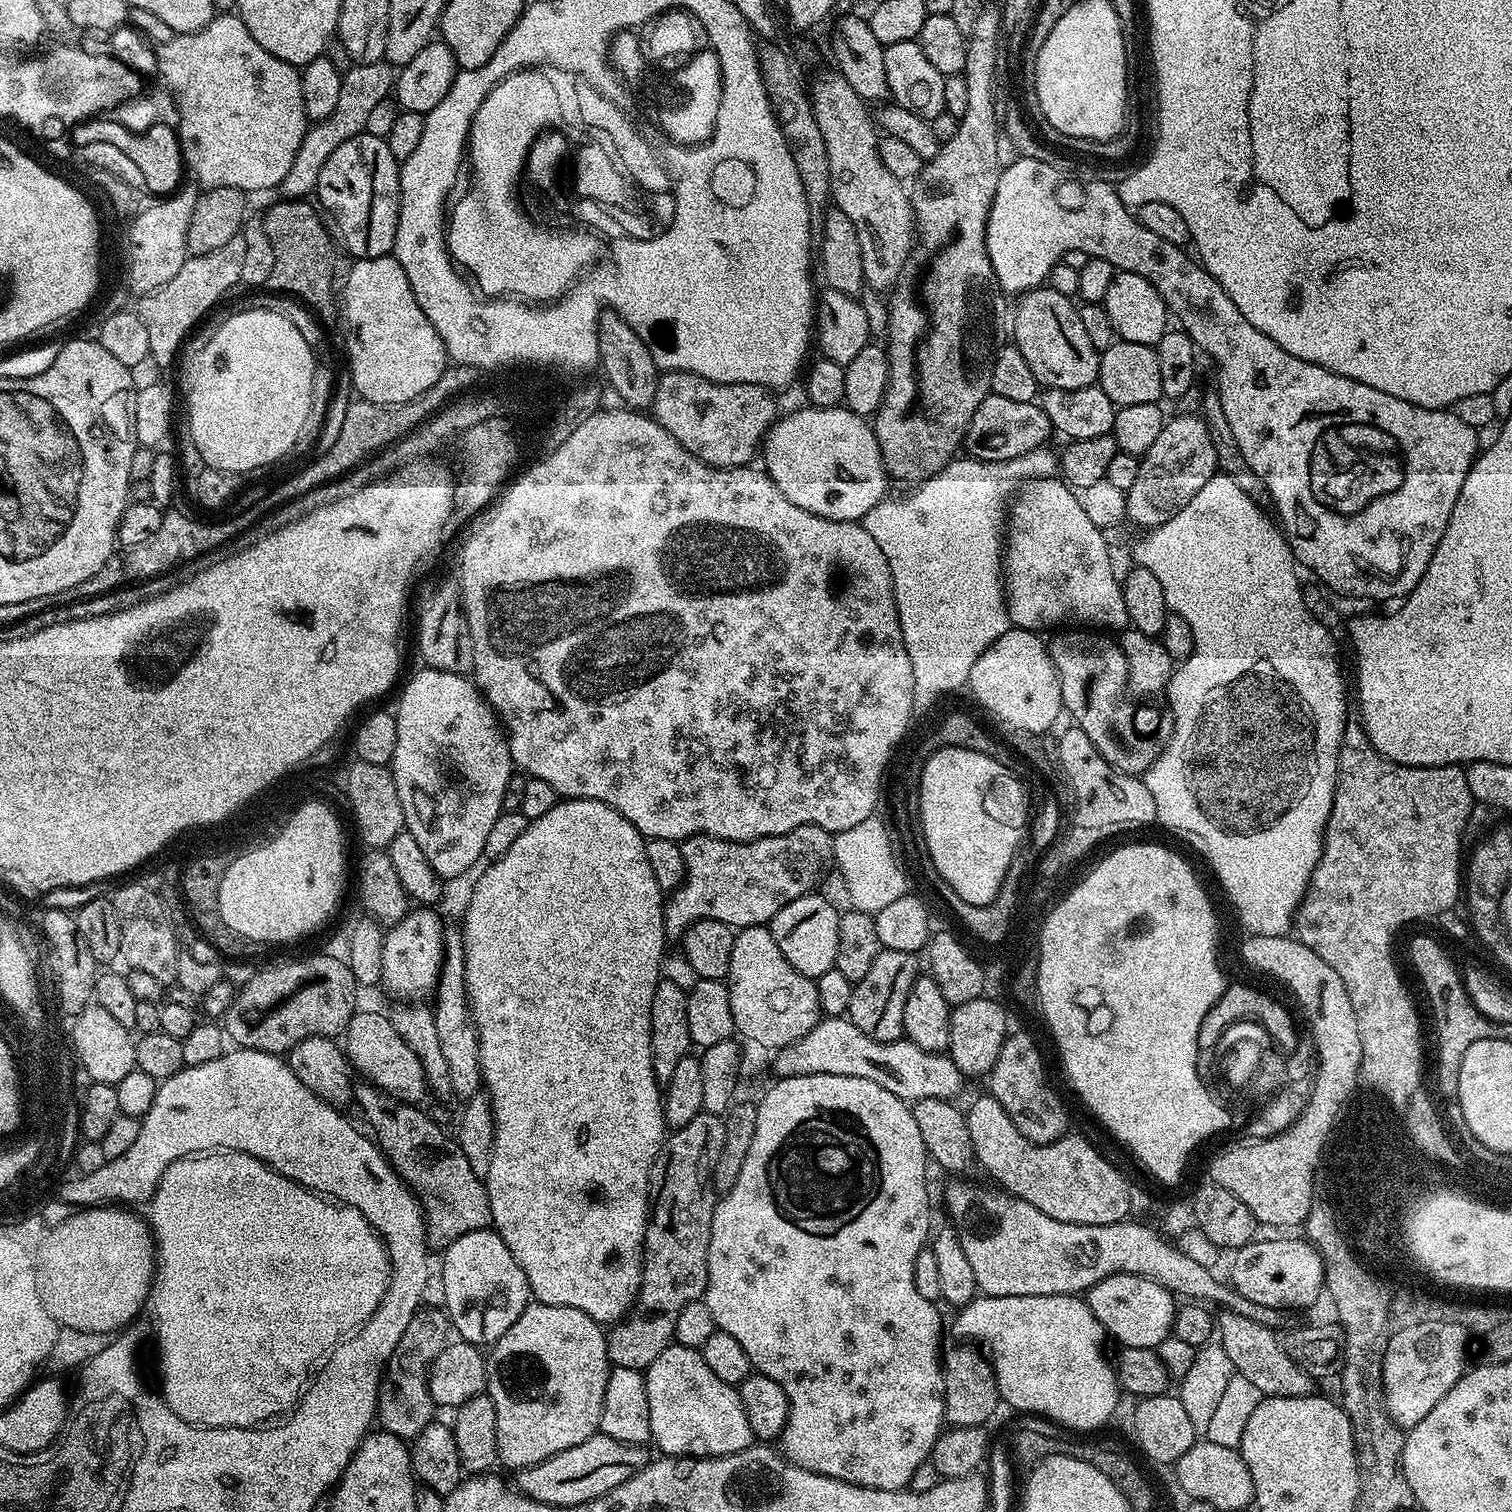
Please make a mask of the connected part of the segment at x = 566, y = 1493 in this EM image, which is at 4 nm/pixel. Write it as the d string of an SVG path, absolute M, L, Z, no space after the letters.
M597 1434L586 1438L586 1442L578 1442L578 1446L570 1446L570 1450L562 1450L542 1462L519 1469L515 1473L514 1484L523 1496L531 1500L546 1502L561 1509L578 1506L604 1496L641 1472L650 1463L648 1450L638 1444L618 1442L609 1436Z

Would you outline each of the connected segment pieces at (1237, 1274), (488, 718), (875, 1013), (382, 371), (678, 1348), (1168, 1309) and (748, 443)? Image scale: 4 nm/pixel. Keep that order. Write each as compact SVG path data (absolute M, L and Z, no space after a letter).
M1253 1239L1251 1244L1244 1248L1235 1249L1232 1260L1232 1277L1230 1283L1233 1288L1238 1289L1250 1302L1258 1302L1262 1306L1274 1306L1281 1310L1288 1308L1307 1309L1318 1296L1324 1282L1324 1260L1315 1248L1308 1243L1307 1239L1300 1240L1260 1240Z
M421 667L421 672L409 682L400 696L400 709L395 709L398 726L398 746L390 771L402 802L404 826L414 834L414 842L422 846L428 865L439 876L460 876L472 868L484 854L486 837L494 826L494 818L504 811L502 798L514 775L512 754L500 717L485 700L480 689L468 676Z
M884 948L878 958L874 958L866 978L853 984L847 1019L858 1026L862 1034L878 1042L894 1042L904 1036L902 1010L906 1010L906 994L910 994L910 986L914 986L916 977L922 972L922 964L920 968L916 959L917 953Z
M395 255L356 260L353 265L344 284L342 316L348 319L348 368L352 371L355 395L375 404L410 402L410 398L418 398L418 394L430 390L430 386L442 378L450 363L448 351L442 338L438 338L438 330L430 326L430 318L422 314L422 306L418 306L418 298L414 298L414 290L410 290L410 278L406 278L406 270L402 270Z
M678 1343L669 1344L644 1372L646 1398L650 1398L651 1443L657 1444L666 1456L681 1458L707 1458L710 1456L729 1456L749 1447L754 1437L750 1422L746 1422L746 1410L742 1410L740 1393L733 1385L722 1382L710 1366L706 1366L703 1351L687 1348Z
M1115 1272L1113 1276L1102 1278L1094 1287L1086 1293L1088 1308L1098 1318L1098 1322L1104 1327L1105 1333L1117 1340L1117 1345L1126 1348L1154 1348L1159 1349L1160 1343L1172 1335L1172 1328L1176 1325L1177 1297L1173 1296L1158 1282L1148 1280L1144 1276L1131 1276L1125 1272Z
M671 370L665 371L663 375L656 381L656 389L654 390L654 398L650 405L650 415L653 420L659 422L662 427L671 434L681 446L684 447L690 454L694 454L694 458L698 458L703 464L708 464L711 468L743 468L751 465L752 460L757 459L758 449L761 447L762 441L768 434L769 428L776 423L778 419L778 411L776 412L776 400L769 389L763 388L761 384L715 384L706 378L702 378L693 372L674 372Z

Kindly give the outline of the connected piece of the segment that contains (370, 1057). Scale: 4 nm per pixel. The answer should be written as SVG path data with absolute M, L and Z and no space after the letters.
M358 1010L350 1018L348 1031L343 1033L342 1047L347 1055L348 1063L353 1069L361 1072L367 1083L381 1088L383 1092L393 1096L402 1104L421 1103L424 1092L429 1091L428 1083L422 1070L422 1062L418 1062L418 1054L406 1046L402 1034L394 1030L390 1018L383 1011L364 1012Z

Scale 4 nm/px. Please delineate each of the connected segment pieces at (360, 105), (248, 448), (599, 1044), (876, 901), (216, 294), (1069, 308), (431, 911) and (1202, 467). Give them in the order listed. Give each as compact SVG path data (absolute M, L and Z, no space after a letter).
M387 62L353 63L350 71L342 75L338 104L335 110L323 120L315 121L302 138L302 146L294 158L294 166L290 166L290 172L282 178L279 184L279 195L284 198L311 197L316 191L318 174L322 174L322 166L326 166L326 158L330 158L330 154L334 154L334 150L338 150L338 146L342 146L342 142L364 132L366 121L370 118L374 106L378 106L378 102L389 99L390 93L393 91L393 83L393 65Z
M254 309L245 312L233 311L231 315L217 326L216 333L205 342L204 349L200 352L200 364L194 365L192 373L188 376L188 420L186 420L186 427L194 438L194 446L198 446L198 454L209 469L218 472L248 474L255 468L264 468L267 464L282 459L295 444L301 443L298 430L302 430L302 424L311 410L312 379L318 364L317 361L312 361L314 348L306 342L306 339L302 338L302 334L298 334L298 330L282 314L271 313L270 310L266 309Z
M561 799L542 818L528 821L526 830L522 835L502 854L502 858L491 861L488 869L476 880L472 893L468 896L468 905L464 908L464 991L468 993L468 1002L472 1013L472 1021L476 1023L476 1033L480 1036L480 1078L486 1089L488 1101L492 1103L492 1121L494 1122L494 1146L490 1158L490 1170L486 1177L488 1186L488 1201L492 1211L491 1227L504 1240L510 1252L517 1259L518 1265L525 1271L526 1281L529 1282L531 1299L538 1304L550 1306L570 1306L574 1310L582 1310L593 1316L602 1326L612 1326L624 1319L632 1311L636 1303L636 1295L640 1293L640 1284L644 1281L644 1232L648 1228L650 1215L650 1197L648 1195L648 1179L652 1173L652 1167L656 1161L656 1155L666 1139L666 1125L664 1123L664 1101L662 1099L662 1084L654 1074L654 1062L650 1054L650 1010L654 1002L654 990L662 979L660 963L664 960L664 906L666 903L665 893L660 891L658 882L654 878L654 870L650 870L650 862L646 858L646 838L633 824L618 810L606 806L597 800L569 800Z
M873 818L845 832L835 833L833 839L835 867L840 867L844 888L848 891L848 904L863 912L873 914L886 910L890 902L909 895L908 880L892 853L892 840L879 818Z
M238 235L230 238L226 246L218 246L218 250L210 250L206 254L189 255L184 261L182 270L166 282L166 286L155 288L153 292L145 292L139 297L138 311L142 323L146 326L146 335L150 341L148 355L154 358L161 370L176 360L184 339L192 332L192 327L231 290L235 284L241 283L242 262L246 255L246 238Z
M1047 286L1032 288L1023 293L1016 304L1016 313L1010 316L1011 339L1016 348L1022 350L1022 358L1026 358L1026 363L1030 370L1034 370L1034 378L1037 385L1044 388L1057 388L1058 390L1078 390L1079 388L1091 388L1097 383L1100 375L1100 352L1090 342L1090 337L1082 327L1080 309L1069 297L1058 294L1058 290Z
M432 906L413 907L384 933L380 984L390 995L400 996L396 998L411 998L416 1002L424 1002L436 991L436 983L440 981L440 968L444 965L446 935L446 927L444 928L436 910Z
M1176 414L1165 419L1162 434L1158 434L1139 461L1138 478L1134 478L1134 486L1126 493L1126 520L1129 525L1137 524L1140 530L1157 528L1178 514L1178 510L1182 510L1182 506L1186 506L1186 502L1190 502L1190 498L1218 472L1210 430L1199 415Z

